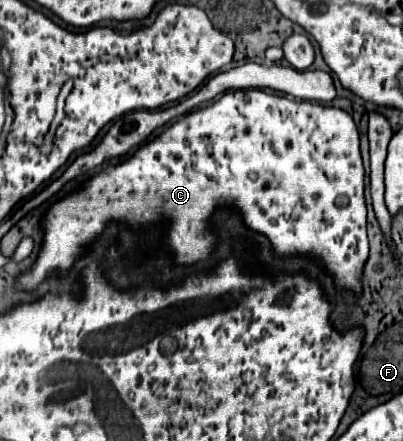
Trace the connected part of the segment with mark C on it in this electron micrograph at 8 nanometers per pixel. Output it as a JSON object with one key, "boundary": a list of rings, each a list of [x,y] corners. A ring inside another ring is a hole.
{"boundary":[[[235,90],[207,108],[183,116],[171,124],[157,140],[145,144],[127,162],[93,176],[83,188],[71,192],[47,212],[45,244],[29,274],[19,278],[19,290],[33,290],[51,270],[69,270],[81,246],[103,232],[109,220],[127,220],[137,228],[147,228],[161,218],[169,220],[167,244],[175,252],[177,264],[195,264],[207,258],[215,236],[207,220],[215,206],[237,206],[245,224],[265,234],[277,254],[309,254],[333,274],[335,284],[361,290],[361,270],[369,254],[365,232],[365,174],[359,154],[359,134],[353,118],[339,108],[317,102],[295,102],[263,90]]]}

